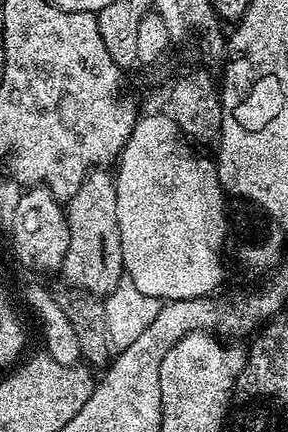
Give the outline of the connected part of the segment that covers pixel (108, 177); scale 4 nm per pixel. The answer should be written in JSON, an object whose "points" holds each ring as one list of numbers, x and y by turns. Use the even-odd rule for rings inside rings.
{"points":[[106,168,91,170,81,187,71,197,66,198,65,212,69,223,69,251,65,251,62,276,65,275,76,290,84,290,103,299,112,293,124,280,123,256,121,255,121,231,117,227,117,191,114,176]]}

